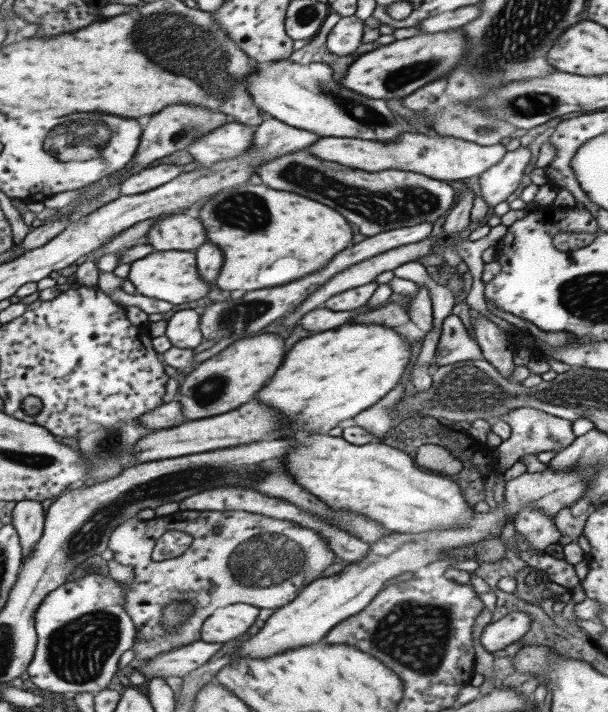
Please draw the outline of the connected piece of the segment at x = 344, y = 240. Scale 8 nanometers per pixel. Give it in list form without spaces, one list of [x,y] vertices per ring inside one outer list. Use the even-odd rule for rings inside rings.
[[[246,184],[229,192],[217,191],[207,199],[198,209],[197,218],[203,224],[206,242],[215,244],[223,252],[223,266],[215,284],[221,290],[259,290],[269,286],[279,286],[291,280],[297,280],[305,274],[311,274],[325,266],[339,250],[349,246],[351,228],[335,210],[303,198],[299,194],[271,190],[265,184]]]

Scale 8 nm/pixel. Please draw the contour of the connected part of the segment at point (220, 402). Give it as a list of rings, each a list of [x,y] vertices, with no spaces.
[[[259,334],[237,340],[224,350],[196,364],[186,371],[174,400],[180,404],[187,421],[229,412],[239,404],[251,400],[259,388],[271,378],[285,354],[283,338],[277,334]]]

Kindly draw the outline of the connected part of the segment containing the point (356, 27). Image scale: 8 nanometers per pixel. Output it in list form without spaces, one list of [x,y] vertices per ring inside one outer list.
[[[355,15],[341,17],[326,35],[326,48],[337,56],[351,54],[361,44],[363,21]]]

